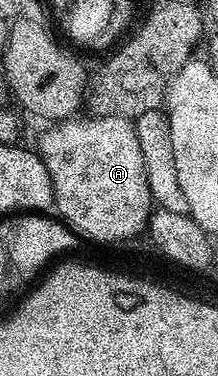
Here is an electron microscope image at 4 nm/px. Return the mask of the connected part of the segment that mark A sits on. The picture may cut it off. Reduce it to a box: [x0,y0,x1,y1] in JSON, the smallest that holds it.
[37,117,153,239]

